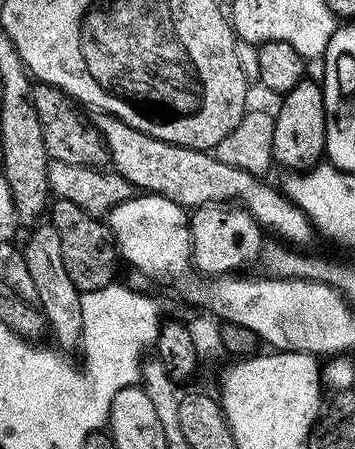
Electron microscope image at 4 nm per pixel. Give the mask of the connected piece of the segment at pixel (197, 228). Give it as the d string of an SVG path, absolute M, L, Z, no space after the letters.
M217 204L212 206L198 206L192 211L189 223L193 233L193 259L196 269L201 269L205 276L229 276L234 272L241 272L244 266L249 266L253 261L260 259L263 254L263 231L255 219L249 217L246 210L236 204Z

